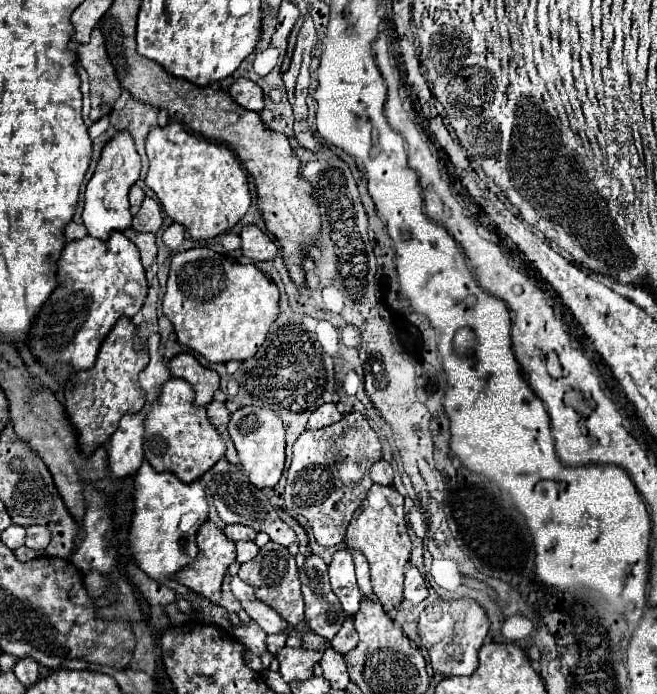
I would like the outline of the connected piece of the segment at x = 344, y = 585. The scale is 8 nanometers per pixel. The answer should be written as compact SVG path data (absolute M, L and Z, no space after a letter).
M338 549L332 557L332 563L328 567L330 573L330 585L336 597L342 603L342 609L348 615L354 615L358 611L358 605L362 601L360 589L356 585L356 575L354 575L354 559L348 549Z

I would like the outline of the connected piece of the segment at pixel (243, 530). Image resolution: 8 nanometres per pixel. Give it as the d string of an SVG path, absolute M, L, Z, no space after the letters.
M226 525L226 537L230 537L232 541L242 541L242 539L254 539L258 535L258 531L254 531L252 527L246 525Z

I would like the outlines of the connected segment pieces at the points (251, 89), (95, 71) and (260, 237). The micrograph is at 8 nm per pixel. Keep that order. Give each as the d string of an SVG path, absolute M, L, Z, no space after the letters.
M236 79L230 87L230 95L232 99L242 105L244 109L250 111L260 111L264 107L264 97L262 97L262 89L250 81L250 79Z
M100 29L92 31L90 43L78 45L76 55L82 63L82 67L88 71L88 81L90 81L90 101L92 101L92 111L90 119L98 121L100 117L108 115L114 107L114 101L120 97L120 81L114 73L114 67L106 55L104 49L104 37Z
M246 225L240 233L242 237L242 253L252 261L272 261L278 255L276 243L260 231L256 225Z

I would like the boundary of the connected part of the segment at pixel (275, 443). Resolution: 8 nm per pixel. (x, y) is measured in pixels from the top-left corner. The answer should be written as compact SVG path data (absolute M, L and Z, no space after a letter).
M242 407L230 415L228 433L236 445L240 465L248 473L250 483L260 489L276 487L284 469L284 425L280 417L276 417L270 409Z

